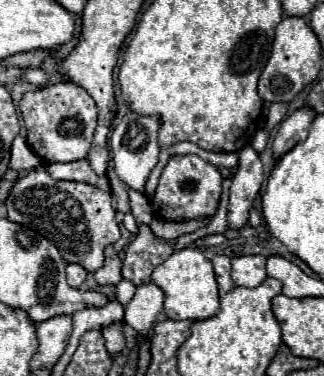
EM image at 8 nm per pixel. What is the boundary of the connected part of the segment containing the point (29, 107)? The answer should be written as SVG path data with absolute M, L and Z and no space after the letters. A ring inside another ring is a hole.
M61 82L25 92L19 108L27 128L27 144L45 164L73 162L89 154L89 146L97 126L97 106L81 86L73 82Z

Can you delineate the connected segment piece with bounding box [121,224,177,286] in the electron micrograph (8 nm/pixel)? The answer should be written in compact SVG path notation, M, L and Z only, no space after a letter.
M139 224L135 240L125 248L125 260L121 266L123 278L131 280L135 286L149 284L155 266L175 252L175 244L177 240L161 240L147 224Z

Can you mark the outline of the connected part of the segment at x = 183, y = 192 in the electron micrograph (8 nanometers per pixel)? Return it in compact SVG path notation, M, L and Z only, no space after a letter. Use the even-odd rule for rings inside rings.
M175 154L169 158L167 166L161 172L157 192L151 200L153 214L161 220L173 220L173 222L187 222L201 216L213 216L219 206L221 196L221 174L217 168L197 154Z

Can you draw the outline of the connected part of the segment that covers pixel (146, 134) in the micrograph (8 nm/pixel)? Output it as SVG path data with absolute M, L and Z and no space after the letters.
M129 110L117 128L111 134L111 156L113 156L113 168L117 176L133 190L143 190L145 180L149 172L155 168L159 158L159 144L157 144L157 130L161 126L159 116L143 116L133 110Z

